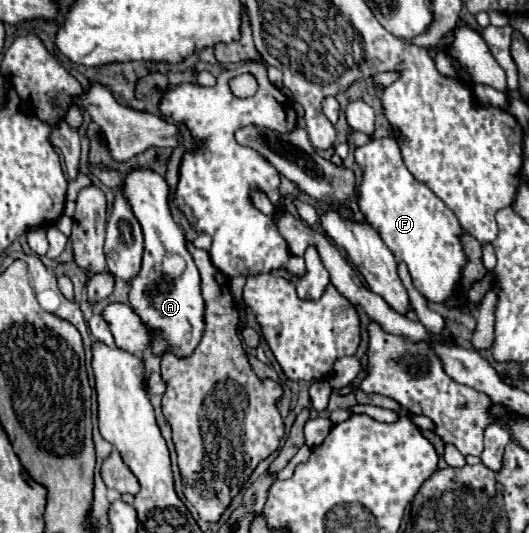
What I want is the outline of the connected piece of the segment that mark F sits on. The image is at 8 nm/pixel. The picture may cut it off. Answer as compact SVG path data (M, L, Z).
M377 139L357 147L355 161L363 169L357 203L365 221L379 231L395 259L409 267L413 285L425 299L457 307L461 303L459 279L465 253L459 239L461 225L455 213L425 183L413 179L401 159L401 149L395 139Z

